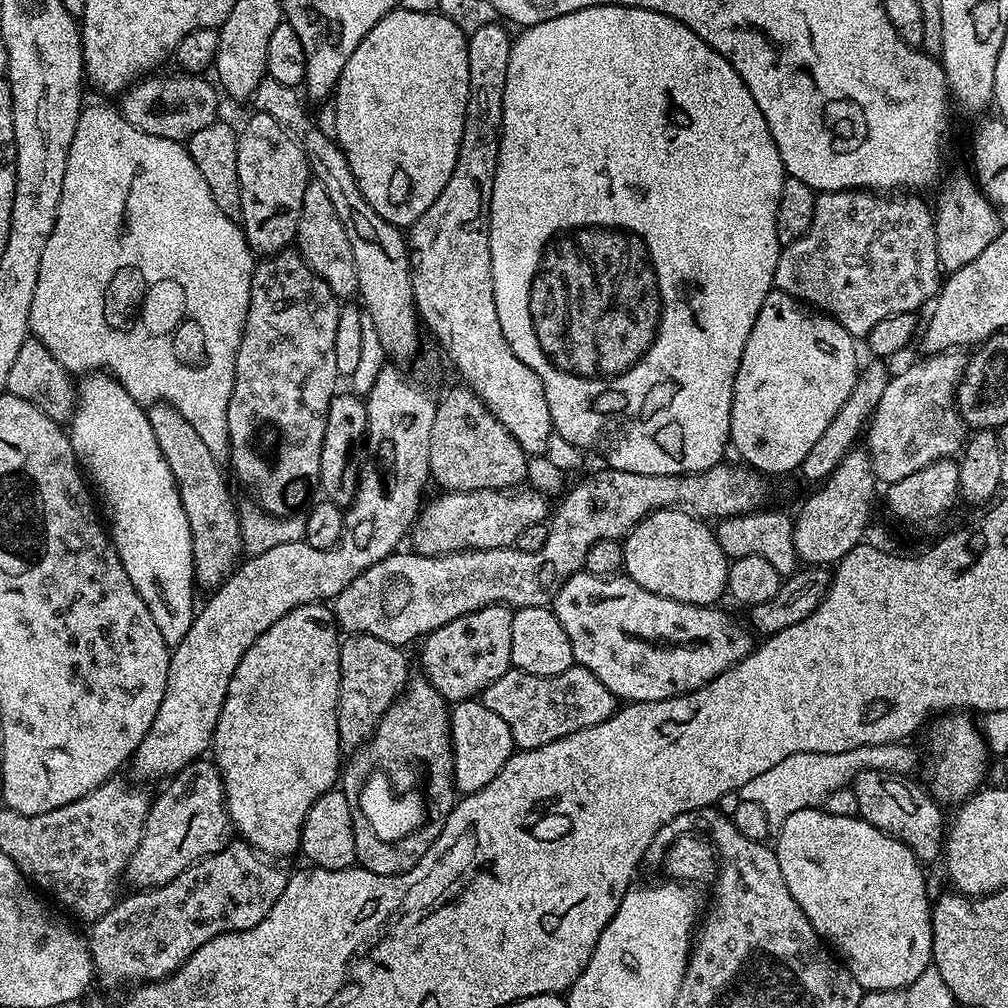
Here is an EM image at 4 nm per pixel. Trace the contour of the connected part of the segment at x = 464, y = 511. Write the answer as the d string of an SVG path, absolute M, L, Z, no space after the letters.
M483 488L473 492L449 492L421 507L410 532L410 544L422 556L443 556L445 552L481 552L487 548L515 545L526 526L543 524L549 519L550 504L540 492Z

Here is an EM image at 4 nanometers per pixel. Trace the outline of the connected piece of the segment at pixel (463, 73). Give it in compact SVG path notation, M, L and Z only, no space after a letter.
M397 6L354 46L354 54L342 66L336 83L334 139L346 154L350 170L354 170L362 198L386 222L407 229L434 206L434 198L450 182L450 174L454 174L458 162L469 94L468 36L443 11L418 14Z

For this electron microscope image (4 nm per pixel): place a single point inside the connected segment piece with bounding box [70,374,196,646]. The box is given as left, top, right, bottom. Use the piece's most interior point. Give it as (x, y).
(114, 444)

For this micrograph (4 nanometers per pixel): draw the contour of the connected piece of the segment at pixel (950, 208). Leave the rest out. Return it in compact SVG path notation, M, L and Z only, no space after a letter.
M971 175L952 176L946 180L943 181L945 184L940 192L940 201L934 204L936 245L941 265L948 266L948 263L952 263L952 266L959 266L974 262L974 258L978 258L978 254L982 254L982 250L986 250L986 246L994 242L994 238L1002 230L1001 213Z

